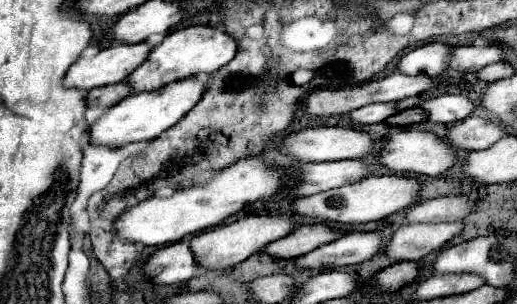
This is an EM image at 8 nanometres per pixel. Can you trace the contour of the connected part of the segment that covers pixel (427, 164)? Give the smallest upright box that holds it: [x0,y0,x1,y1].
[379,131,457,177]

